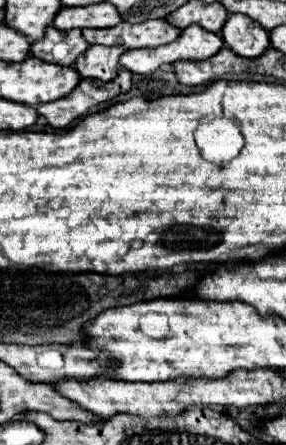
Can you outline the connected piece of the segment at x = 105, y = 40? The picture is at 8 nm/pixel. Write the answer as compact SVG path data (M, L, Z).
M159 18L159 20L149 20L143 24L121 22L107 30L87 28L87 30L81 30L81 34L87 40L87 44L103 44L103 46L121 44L129 50L135 50L135 48L155 48L155 46L169 44L181 34L181 30L167 24L163 18Z

